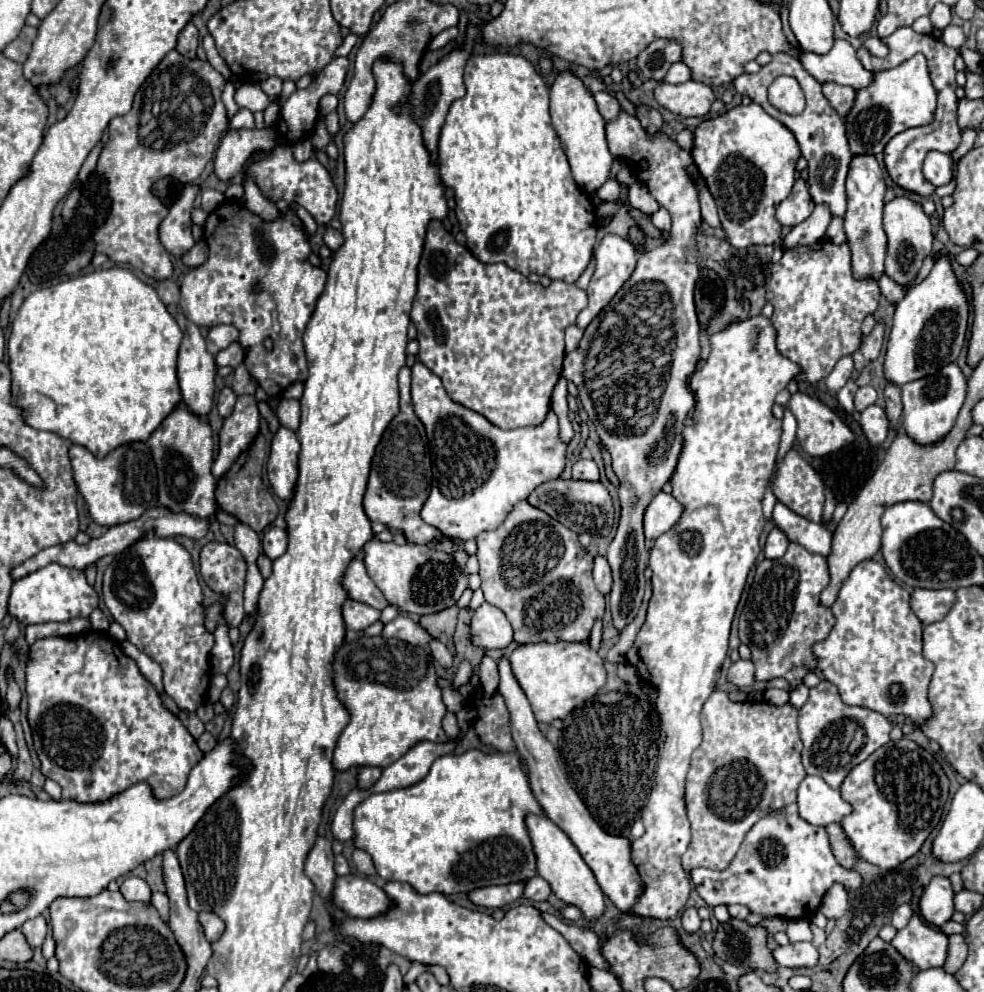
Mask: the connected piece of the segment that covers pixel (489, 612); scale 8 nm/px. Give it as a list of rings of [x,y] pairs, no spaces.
[[[484,602],[472,616],[470,642],[484,650],[506,648],[512,642],[512,626],[504,612]]]

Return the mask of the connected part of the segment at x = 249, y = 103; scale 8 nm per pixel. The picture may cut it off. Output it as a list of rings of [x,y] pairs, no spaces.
[[[242,84],[242,86],[236,90],[234,98],[236,98],[236,104],[238,104],[240,108],[250,108],[252,112],[264,110],[264,108],[270,104],[270,98],[260,90],[258,84]]]

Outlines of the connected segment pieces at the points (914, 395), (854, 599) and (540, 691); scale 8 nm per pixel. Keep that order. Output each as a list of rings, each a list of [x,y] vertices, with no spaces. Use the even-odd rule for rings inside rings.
[[[950,362],[950,366],[944,366],[942,370],[938,370],[938,374],[902,386],[902,402],[904,402],[902,428],[918,444],[938,442],[954,426],[954,420],[958,418],[964,400],[966,400],[966,378],[960,366],[956,362]]]
[[[864,560],[850,572],[836,602],[832,604],[832,612],[836,616],[836,626],[828,638],[814,644],[812,650],[818,658],[818,670],[822,670],[824,678],[840,690],[842,700],[846,704],[870,708],[884,716],[898,716],[902,712],[916,724],[926,722],[932,714],[928,686],[934,664],[922,654],[922,622],[918,622],[918,616],[910,610],[910,592],[896,584],[880,562]]]
[[[540,642],[530,646],[516,646],[510,654],[512,672],[528,696],[538,722],[550,724],[556,718],[564,718],[576,706],[596,696],[606,684],[604,660],[588,646],[578,642]]]

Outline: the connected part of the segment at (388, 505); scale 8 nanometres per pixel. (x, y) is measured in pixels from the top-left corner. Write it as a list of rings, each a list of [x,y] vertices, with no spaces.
[[[404,366],[398,374],[400,382],[400,412],[394,416],[390,426],[386,428],[376,454],[372,458],[372,472],[368,480],[368,490],[364,496],[364,510],[372,522],[382,522],[392,528],[410,530],[416,524],[414,534],[406,534],[410,542],[428,544],[436,538],[434,528],[424,524],[420,518],[410,518],[410,514],[420,514],[422,504],[430,494],[432,482],[432,462],[426,452],[426,430],[420,418],[414,414],[410,404],[410,368]]]

